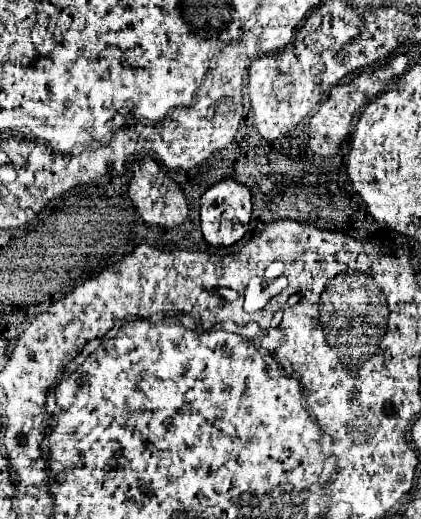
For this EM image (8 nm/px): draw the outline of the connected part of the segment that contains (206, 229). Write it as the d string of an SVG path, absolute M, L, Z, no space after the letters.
M223 179L215 183L201 197L201 231L203 231L205 241L215 247L229 247L237 243L249 229L251 213L253 213L251 193L245 185L233 179Z

